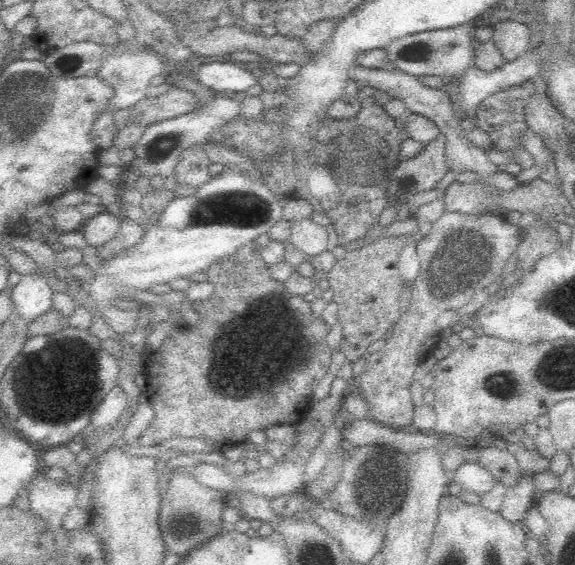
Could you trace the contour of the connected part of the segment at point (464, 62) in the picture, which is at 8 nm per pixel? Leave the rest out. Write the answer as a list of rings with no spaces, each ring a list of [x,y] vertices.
[[[474,21],[454,28],[444,28],[440,30],[425,30],[416,34],[409,34],[394,40],[388,48],[387,60],[390,65],[398,67],[400,70],[414,76],[448,76],[460,78],[470,65],[474,64],[475,44]]]

